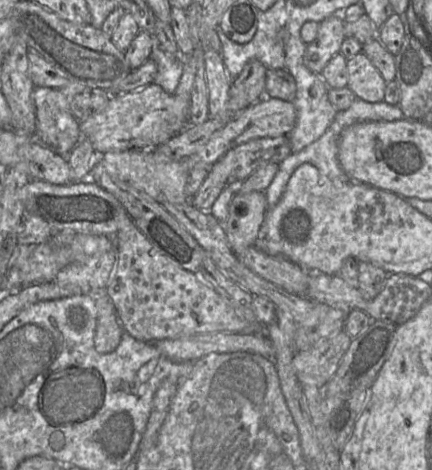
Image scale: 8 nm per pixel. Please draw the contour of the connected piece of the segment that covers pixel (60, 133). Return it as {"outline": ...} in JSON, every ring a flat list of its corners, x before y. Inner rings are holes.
{"outline":[[35,86,33,100,36,109,34,136,44,145,67,156,81,139,80,121,71,113,59,89]]}

